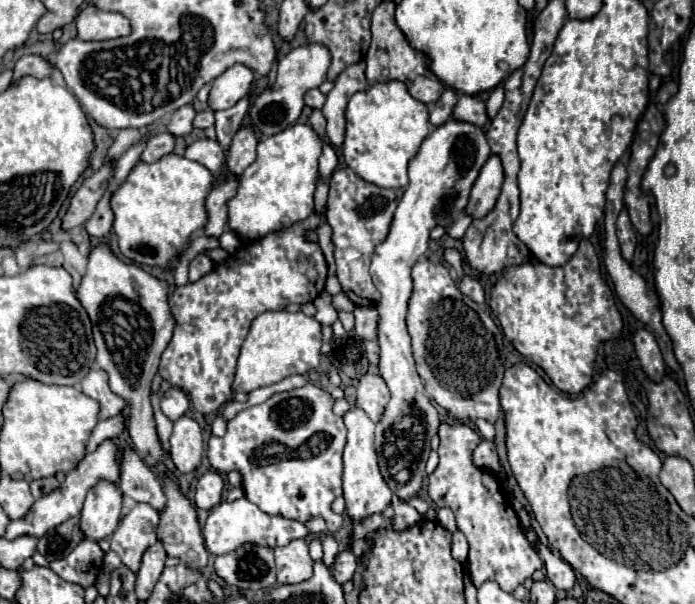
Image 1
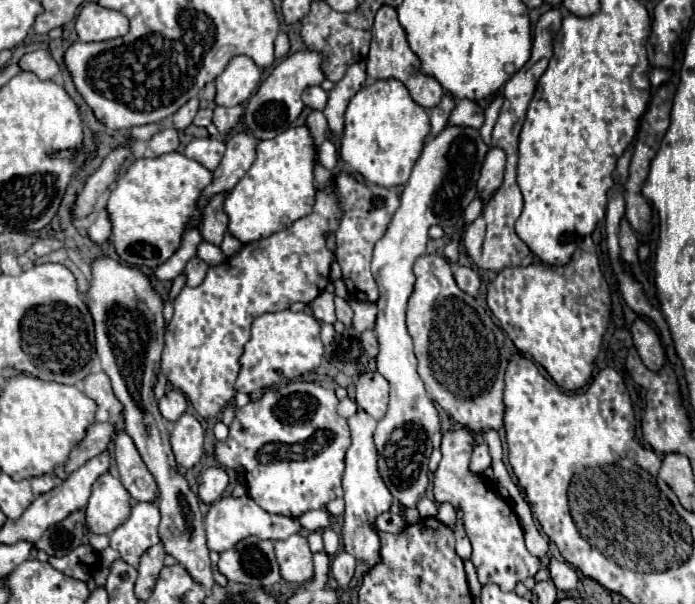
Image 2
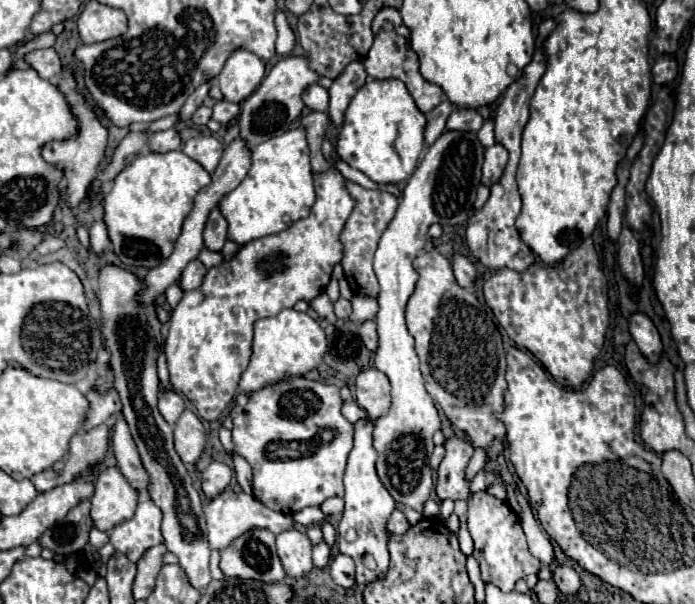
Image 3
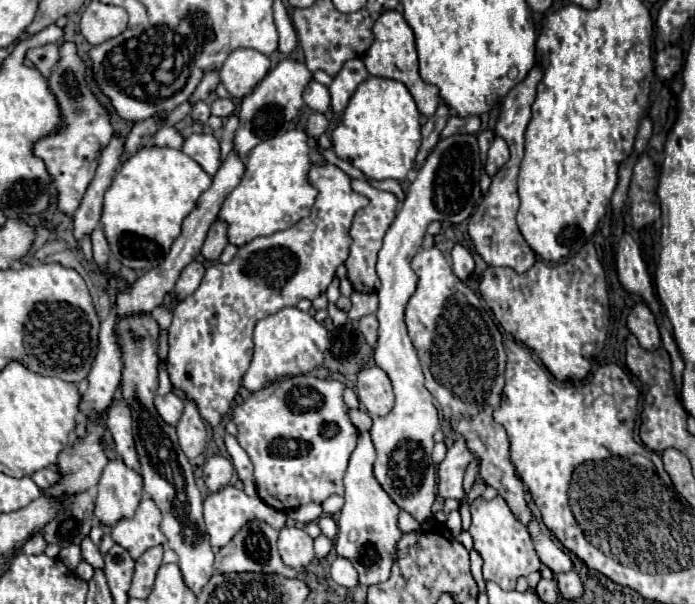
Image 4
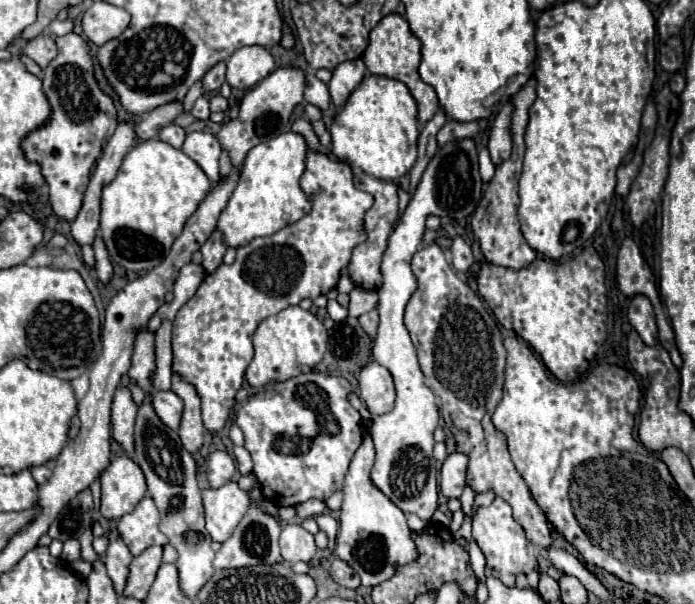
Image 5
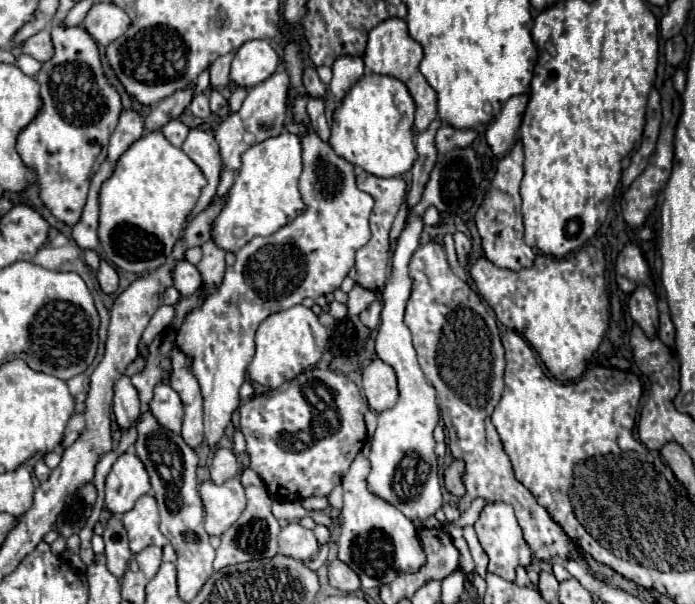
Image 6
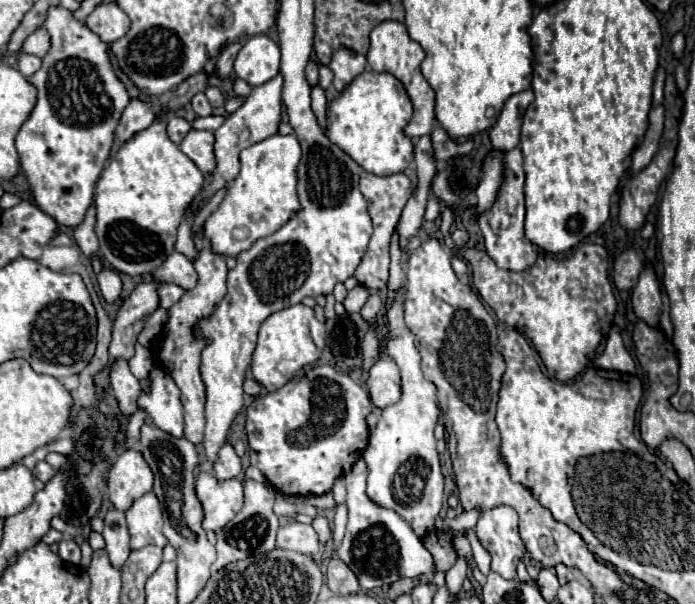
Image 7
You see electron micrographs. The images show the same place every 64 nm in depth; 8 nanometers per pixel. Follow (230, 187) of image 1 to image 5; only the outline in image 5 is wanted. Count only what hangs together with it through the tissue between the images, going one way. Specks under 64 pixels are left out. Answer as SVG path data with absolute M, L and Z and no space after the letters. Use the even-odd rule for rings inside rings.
M214 230L210 234L210 238L206 240L206 244L200 248L202 256L204 256L204 270L206 272L212 272L216 270L220 264L222 264L222 256L226 252L226 244L224 244L224 238L222 238L222 232L220 230Z

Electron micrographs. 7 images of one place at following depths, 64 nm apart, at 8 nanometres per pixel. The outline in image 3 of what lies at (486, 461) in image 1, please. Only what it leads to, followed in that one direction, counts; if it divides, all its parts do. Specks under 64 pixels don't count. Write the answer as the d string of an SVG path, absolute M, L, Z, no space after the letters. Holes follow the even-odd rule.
M476 448L476 450L474 450L472 460L470 460L468 468L466 468L466 478L468 478L468 480L472 480L480 470L484 470L484 466L486 466L486 464L488 464L488 454L484 452L484 448Z

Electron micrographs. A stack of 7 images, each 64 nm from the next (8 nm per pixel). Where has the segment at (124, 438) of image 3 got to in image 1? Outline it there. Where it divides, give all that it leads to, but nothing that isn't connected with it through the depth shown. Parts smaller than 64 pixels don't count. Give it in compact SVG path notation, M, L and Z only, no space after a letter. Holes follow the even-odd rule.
M132 448L124 450L124 460L120 464L120 490L136 502L146 502L158 512L164 510L166 496L160 482Z

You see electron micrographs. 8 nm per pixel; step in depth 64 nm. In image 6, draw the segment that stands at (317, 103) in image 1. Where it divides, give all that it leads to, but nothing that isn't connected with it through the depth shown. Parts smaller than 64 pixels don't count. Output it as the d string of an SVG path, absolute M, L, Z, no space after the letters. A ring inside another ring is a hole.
M306 68L304 76L302 76L302 82L304 82L304 88L306 88L308 96L322 98L322 100L326 98L326 84L322 84L322 80L318 78L316 68Z

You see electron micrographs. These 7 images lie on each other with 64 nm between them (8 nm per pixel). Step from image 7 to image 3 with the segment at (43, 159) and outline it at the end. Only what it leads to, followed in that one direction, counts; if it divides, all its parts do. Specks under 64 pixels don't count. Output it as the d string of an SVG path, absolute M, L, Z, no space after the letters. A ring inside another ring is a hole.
M62 72L62 78L58 82L58 88L62 90L62 94L66 96L68 104L72 106L72 112L74 116L78 118L80 122L80 130L76 136L68 138L68 140L62 140L62 142L50 142L44 146L42 150L42 156L46 162L54 164L54 166L60 166L64 170L64 180L66 180L66 192L68 192L68 206L70 208L78 208L80 202L84 200L86 192L88 192L88 186L90 182L94 180L96 172L98 172L98 166L104 158L104 150L106 150L106 140L108 140L108 132L106 128L100 124L100 120L96 118L94 110L90 110L86 104L84 104L84 98L78 94L76 90L76 80L70 72Z

